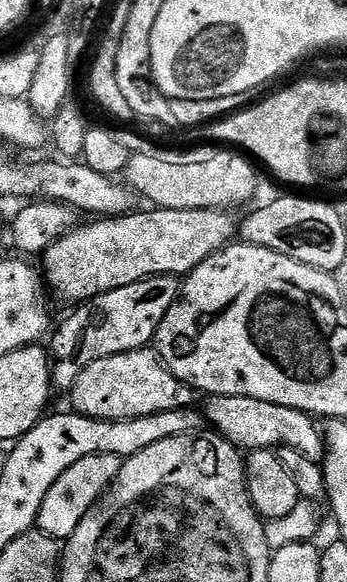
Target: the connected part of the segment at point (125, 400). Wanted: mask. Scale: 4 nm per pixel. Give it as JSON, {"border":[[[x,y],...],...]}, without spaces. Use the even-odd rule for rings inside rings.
{"border":[[[150,346],[137,348],[134,352],[100,358],[81,369],[78,375],[73,377],[72,384],[74,384],[74,389],[71,390],[70,396],[74,399],[73,411],[90,416],[94,420],[135,420],[161,412],[186,410],[193,405],[190,403],[193,402],[194,396],[196,397],[195,389],[175,378],[166,369],[166,363],[162,361],[162,357]]]}

